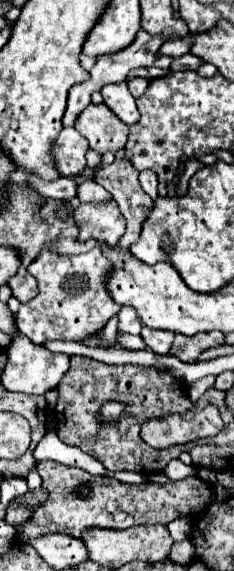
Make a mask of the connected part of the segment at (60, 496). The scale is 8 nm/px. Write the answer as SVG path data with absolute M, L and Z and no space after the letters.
M40 461L38 473L42 477L42 487L48 489L48 501L34 511L30 523L16 527L18 541L36 539L52 531L64 531L68 535L80 537L82 531L90 527L128 529L132 525L146 523L166 525L178 517L196 517L212 503L212 485L198 475L186 477L182 481L168 481L166 485L152 481L128 485L116 481L114 477L94 477L78 467L68 467L56 461Z

